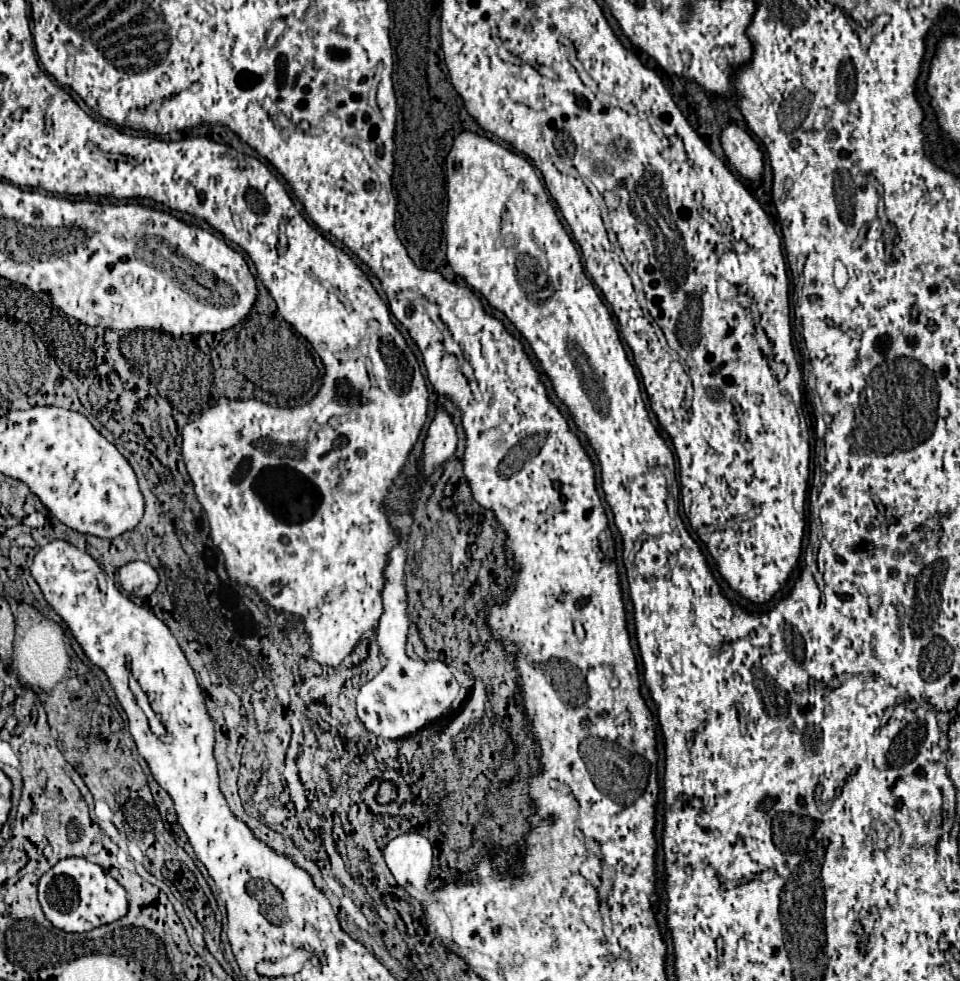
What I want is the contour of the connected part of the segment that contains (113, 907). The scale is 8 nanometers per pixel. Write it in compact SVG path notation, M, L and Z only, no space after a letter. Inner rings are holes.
M85 858L59 860L43 874L39 880L39 904L51 924L63 932L91 932L93 928L123 918L129 910L125 888L101 866L91 864Z

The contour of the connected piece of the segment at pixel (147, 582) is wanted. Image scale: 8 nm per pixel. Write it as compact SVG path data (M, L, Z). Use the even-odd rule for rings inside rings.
M129 562L119 568L121 586L139 598L147 598L157 590L159 576L149 562Z

